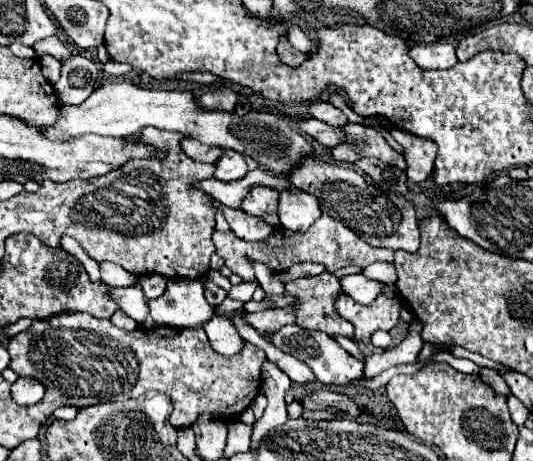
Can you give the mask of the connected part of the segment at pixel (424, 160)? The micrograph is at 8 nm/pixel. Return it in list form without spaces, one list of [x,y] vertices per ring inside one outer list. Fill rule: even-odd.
[[[390,129],[390,133],[404,147],[404,157],[408,163],[408,169],[406,169],[408,181],[410,183],[424,181],[434,169],[436,143],[432,143],[430,139],[420,139],[416,135],[400,131],[400,129]]]

